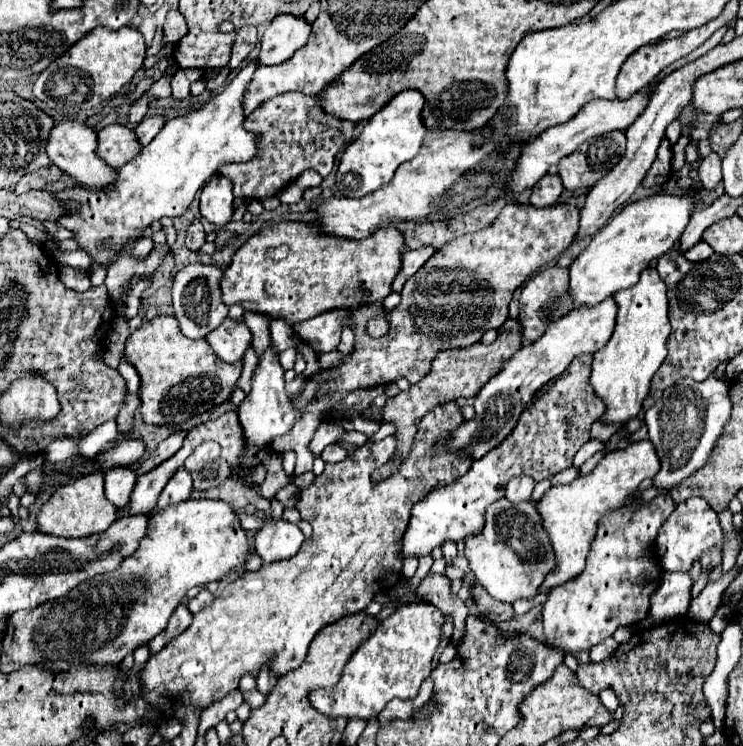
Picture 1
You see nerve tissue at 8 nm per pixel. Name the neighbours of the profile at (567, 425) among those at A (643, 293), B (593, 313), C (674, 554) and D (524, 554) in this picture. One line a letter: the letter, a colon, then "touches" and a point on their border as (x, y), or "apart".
A: touches (589, 376)
B: touches (504, 438)
C: apart
D: touches (484, 518)

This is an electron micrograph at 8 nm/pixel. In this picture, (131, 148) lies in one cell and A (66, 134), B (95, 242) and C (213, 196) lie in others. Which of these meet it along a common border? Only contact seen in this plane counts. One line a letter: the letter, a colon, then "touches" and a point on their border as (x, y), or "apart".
A: touches (100, 155)
B: touches (132, 158)
C: apart

